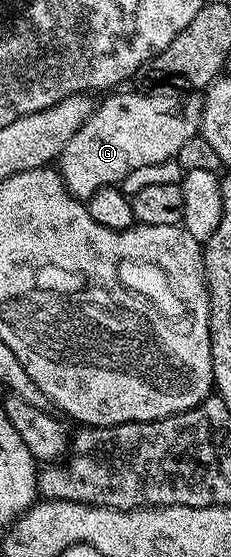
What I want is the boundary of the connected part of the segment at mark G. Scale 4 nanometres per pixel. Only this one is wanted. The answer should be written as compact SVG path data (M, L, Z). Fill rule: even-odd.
M125 90L111 93L114 95L104 99L102 103L99 101L90 119L62 149L60 173L71 195L79 200L91 198L104 186L121 184L128 172L136 172L136 168L144 168L144 164L160 164L177 159L182 145L188 144L188 140L192 140L199 133L203 99L194 95L197 93L181 94L178 90L154 90L151 94L137 94L134 90Z

